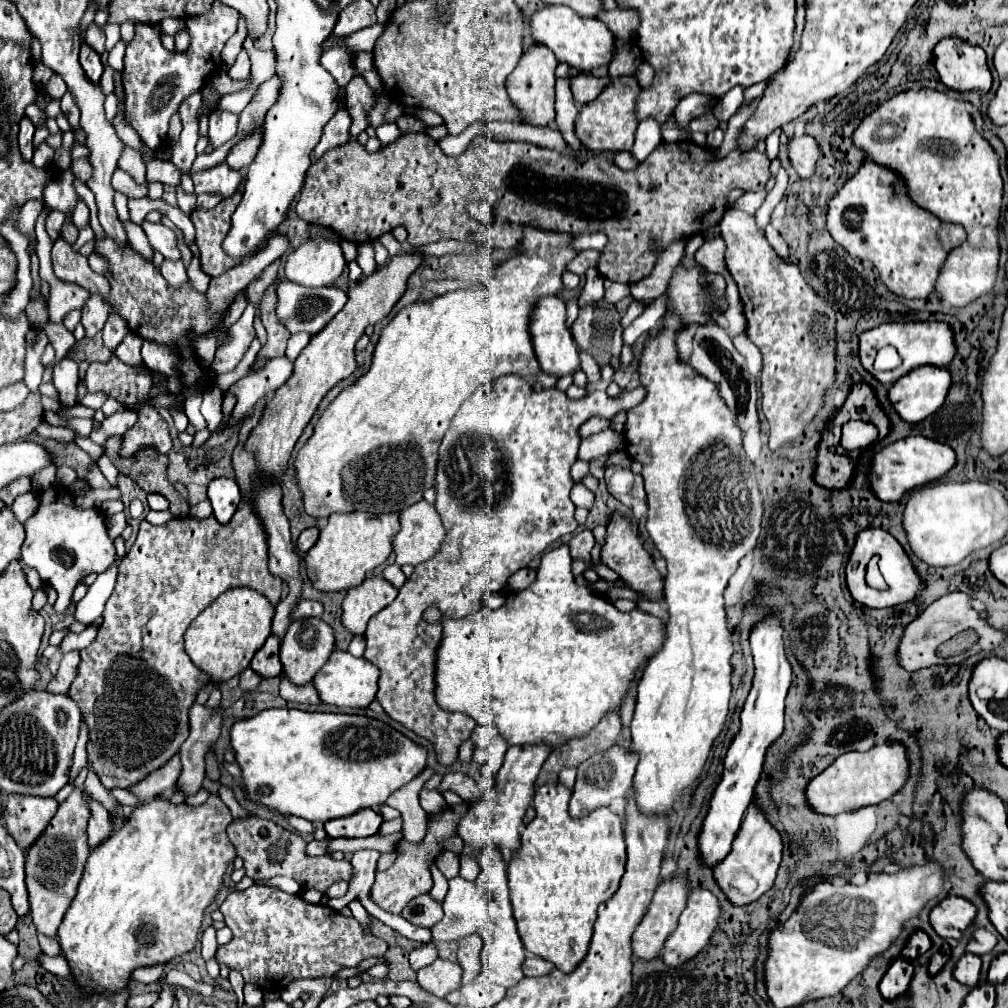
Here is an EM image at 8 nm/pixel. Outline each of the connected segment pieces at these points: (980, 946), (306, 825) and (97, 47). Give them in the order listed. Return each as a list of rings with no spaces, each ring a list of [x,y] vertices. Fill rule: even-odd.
[[[977,928],[973,932],[969,944],[967,944],[967,950],[973,952],[973,954],[977,954],[977,956],[983,956],[983,954],[991,952],[995,944],[997,944],[997,940],[995,940],[995,936],[991,932],[987,932],[985,928]]]
[[[283,816],[283,818],[297,831],[301,833],[314,833],[315,827],[312,822],[296,816]]]
[[[91,24],[85,32],[85,44],[91,46],[97,54],[103,54],[105,52],[105,32],[103,32],[103,28]]]

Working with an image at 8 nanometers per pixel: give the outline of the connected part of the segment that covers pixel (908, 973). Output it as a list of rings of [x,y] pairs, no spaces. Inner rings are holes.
[[[895,958],[889,964],[887,972],[883,974],[883,978],[879,982],[879,990],[887,1000],[893,1000],[893,998],[905,994],[911,978],[913,978],[913,964],[909,960]]]

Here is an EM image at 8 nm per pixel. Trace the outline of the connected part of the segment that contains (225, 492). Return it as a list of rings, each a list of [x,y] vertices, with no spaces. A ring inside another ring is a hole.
[[[213,478],[207,486],[207,498],[213,506],[213,516],[219,524],[225,524],[235,514],[241,502],[241,490],[235,480],[229,478]]]

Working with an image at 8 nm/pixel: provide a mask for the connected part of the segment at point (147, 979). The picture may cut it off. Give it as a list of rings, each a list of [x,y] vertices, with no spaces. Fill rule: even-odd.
[[[157,964],[157,966],[149,966],[149,968],[139,968],[133,972],[133,980],[139,980],[143,984],[155,984],[161,974],[163,974],[163,964]]]

